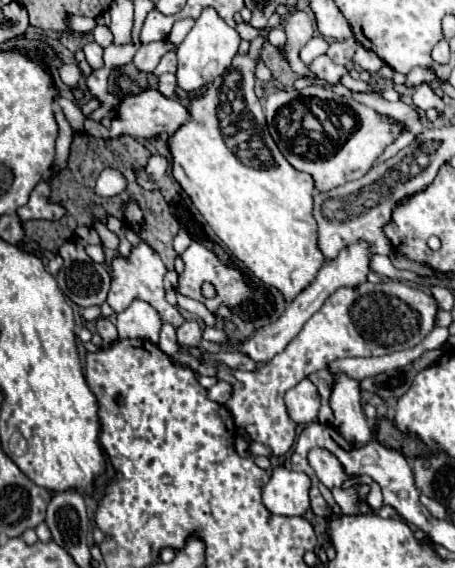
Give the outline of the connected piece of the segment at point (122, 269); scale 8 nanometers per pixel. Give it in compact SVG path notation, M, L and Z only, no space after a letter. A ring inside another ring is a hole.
M140 238L140 244L132 246L130 250L130 256L116 256L112 258L112 264L110 264L110 276L112 276L112 286L110 286L110 292L108 292L108 298L106 302L112 306L112 310L118 314L122 310L128 308L128 304L136 298L148 302L164 322L172 324L174 328L180 328L184 324L184 316L180 314L178 306L172 306L164 300L164 286L162 286L162 278L166 274L166 266L162 262L162 258L154 252L154 248L150 248L142 238Z

